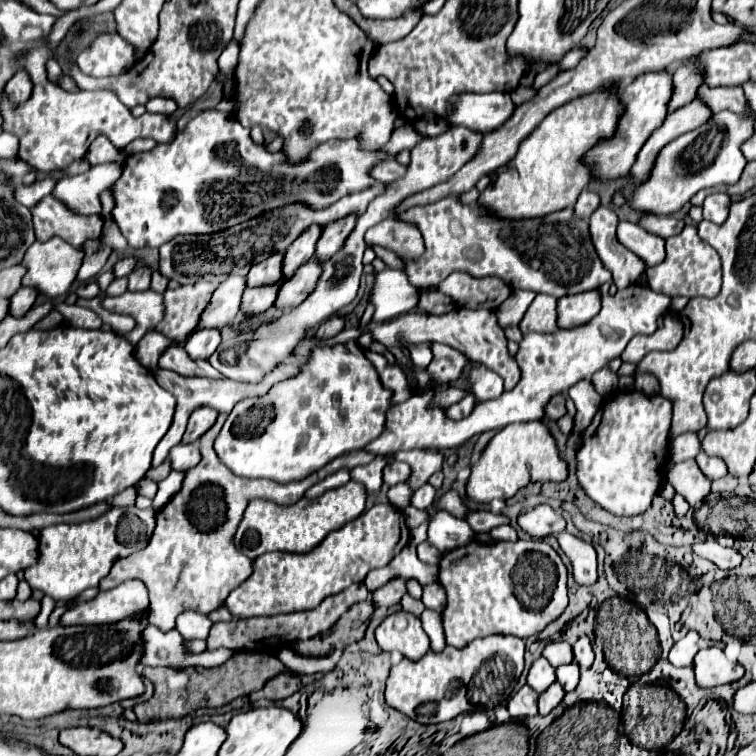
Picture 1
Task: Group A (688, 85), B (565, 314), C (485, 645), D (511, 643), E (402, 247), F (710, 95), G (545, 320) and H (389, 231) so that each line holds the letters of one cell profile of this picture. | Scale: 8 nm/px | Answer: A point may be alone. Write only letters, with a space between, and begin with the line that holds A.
A
B
C D
E H
F
G

